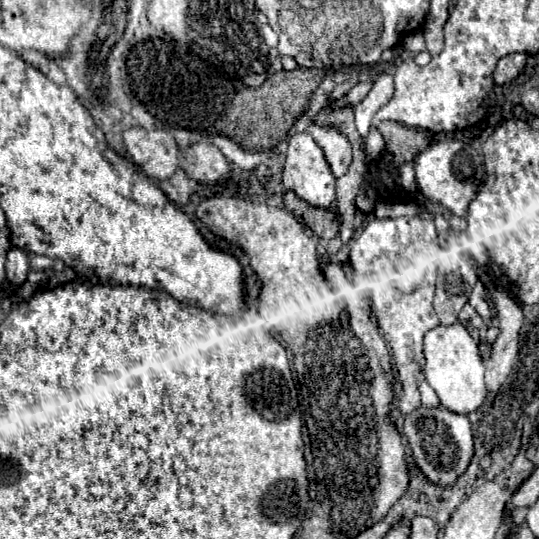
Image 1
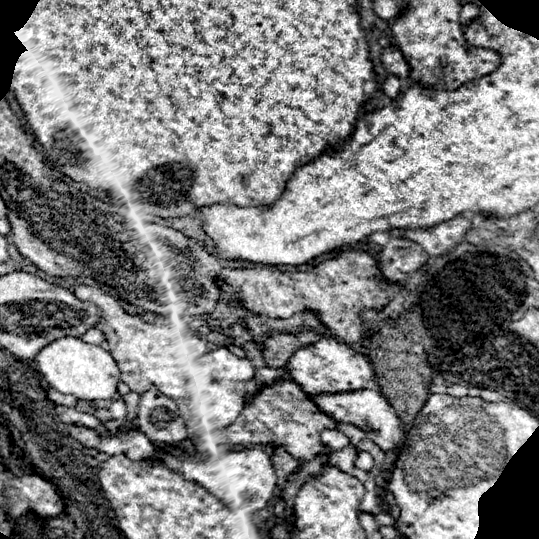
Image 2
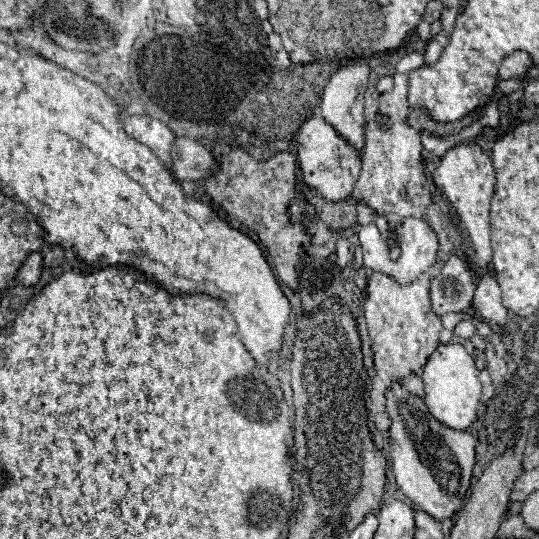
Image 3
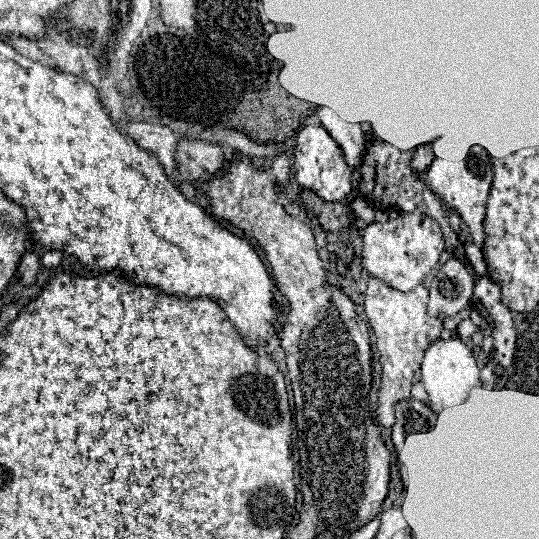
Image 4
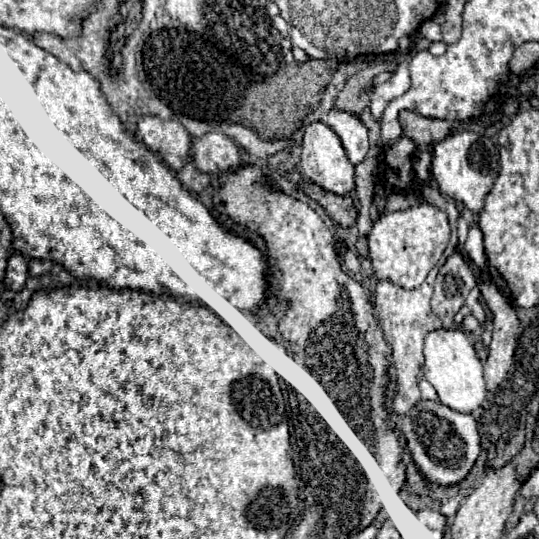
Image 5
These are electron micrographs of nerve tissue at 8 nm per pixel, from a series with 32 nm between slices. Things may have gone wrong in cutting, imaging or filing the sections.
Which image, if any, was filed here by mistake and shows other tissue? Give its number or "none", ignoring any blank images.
none

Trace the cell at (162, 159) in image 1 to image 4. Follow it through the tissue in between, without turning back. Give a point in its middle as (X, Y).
(156, 139)

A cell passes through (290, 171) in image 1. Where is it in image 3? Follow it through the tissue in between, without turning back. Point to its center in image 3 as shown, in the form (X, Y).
(330, 164)

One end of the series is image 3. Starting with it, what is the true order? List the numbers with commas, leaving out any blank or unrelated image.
3, 2, 4, 5, 1

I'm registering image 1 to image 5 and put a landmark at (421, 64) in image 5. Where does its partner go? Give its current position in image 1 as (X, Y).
(405, 74)

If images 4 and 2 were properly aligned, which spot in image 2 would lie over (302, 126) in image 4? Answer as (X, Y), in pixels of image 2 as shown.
(372, 368)

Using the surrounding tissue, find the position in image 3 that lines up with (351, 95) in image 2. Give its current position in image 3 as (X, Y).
(81, 288)

